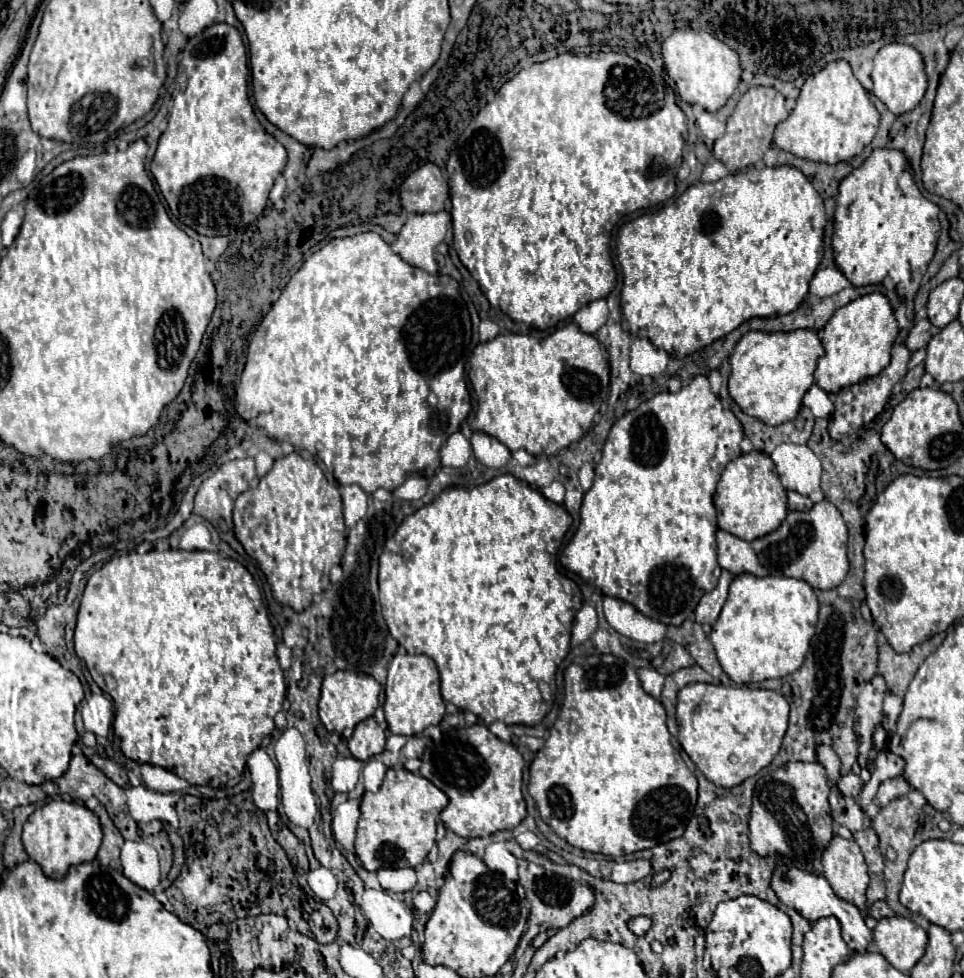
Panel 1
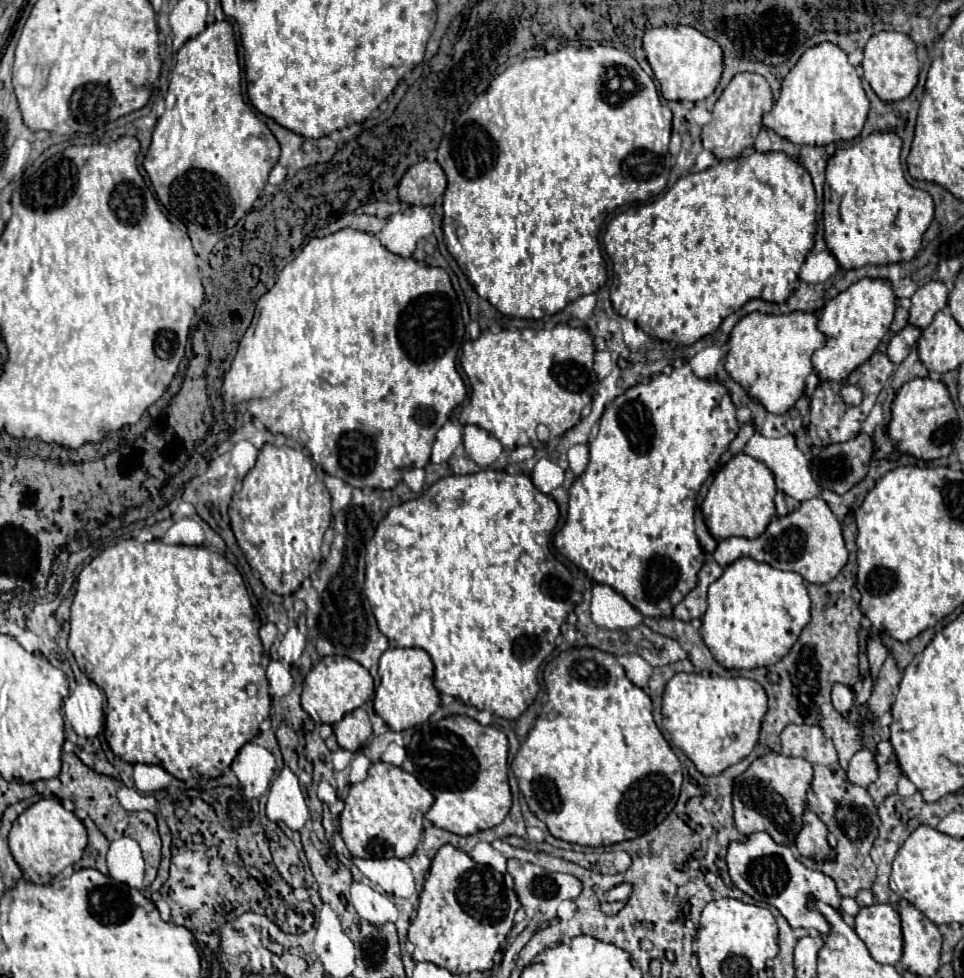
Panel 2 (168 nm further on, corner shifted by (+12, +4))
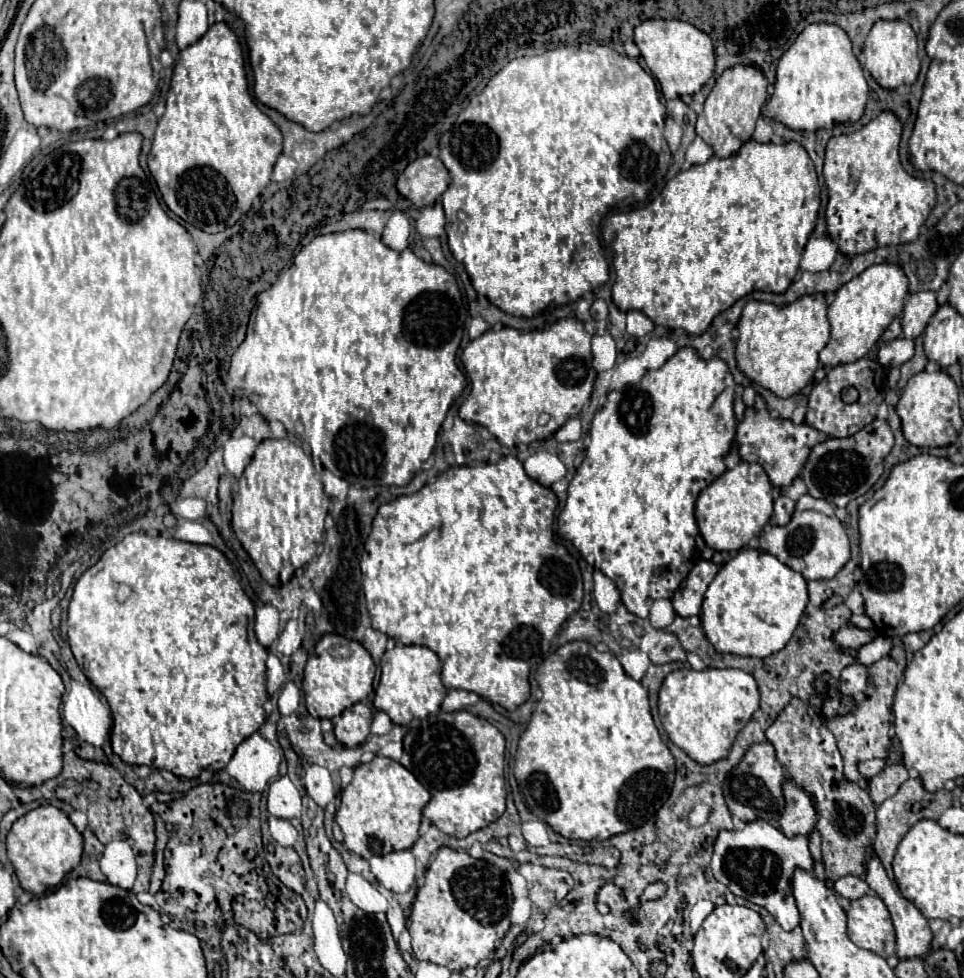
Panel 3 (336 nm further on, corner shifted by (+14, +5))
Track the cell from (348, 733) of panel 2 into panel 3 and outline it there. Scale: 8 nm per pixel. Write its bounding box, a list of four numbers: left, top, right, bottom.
[333,703,373,747]

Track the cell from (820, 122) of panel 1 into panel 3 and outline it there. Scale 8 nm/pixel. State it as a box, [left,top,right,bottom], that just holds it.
[765,23,867,131]

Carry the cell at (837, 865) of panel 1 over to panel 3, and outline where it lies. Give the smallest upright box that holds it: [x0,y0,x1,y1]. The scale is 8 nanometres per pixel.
[779,781,817,837]

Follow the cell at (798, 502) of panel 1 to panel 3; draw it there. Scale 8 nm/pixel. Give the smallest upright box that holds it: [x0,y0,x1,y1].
[773,495,791,525]

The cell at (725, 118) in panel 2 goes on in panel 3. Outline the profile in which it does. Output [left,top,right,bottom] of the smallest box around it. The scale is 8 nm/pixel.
[697,65,767,157]

